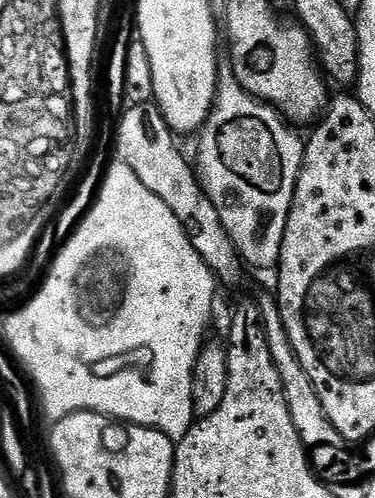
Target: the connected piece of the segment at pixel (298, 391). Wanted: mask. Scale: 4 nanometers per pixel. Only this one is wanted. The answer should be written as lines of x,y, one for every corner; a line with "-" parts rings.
271,295
259,297
258,303
267,334
267,346
270,348
270,356
274,360
275,368
278,370
280,381
283,384
283,394
286,398
287,408
290,410
291,420
294,422
295,429
298,430
300,440
309,449
318,446
344,446
345,440
333,428
325,416
325,411
322,410
321,400
317,396
315,384
302,370
301,363
298,362
293,347
290,346
289,336
286,334
285,327
282,326
280,305
276,303

